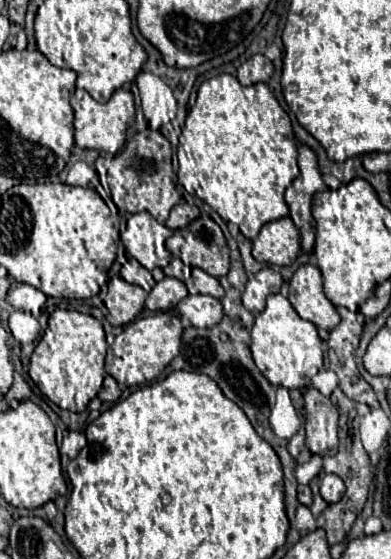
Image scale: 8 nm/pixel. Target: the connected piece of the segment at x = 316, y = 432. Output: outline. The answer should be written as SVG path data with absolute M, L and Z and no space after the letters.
M307 387L305 395L305 431L307 431L307 447L315 455L335 455L337 453L337 421L339 407L331 403L329 397L321 395L319 389Z

